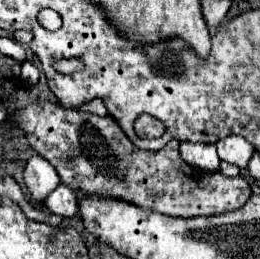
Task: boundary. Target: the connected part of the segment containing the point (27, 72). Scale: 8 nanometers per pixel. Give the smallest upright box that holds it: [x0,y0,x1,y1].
[20,60,40,86]

